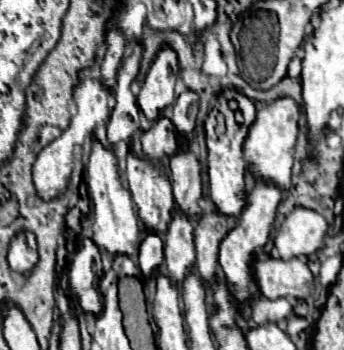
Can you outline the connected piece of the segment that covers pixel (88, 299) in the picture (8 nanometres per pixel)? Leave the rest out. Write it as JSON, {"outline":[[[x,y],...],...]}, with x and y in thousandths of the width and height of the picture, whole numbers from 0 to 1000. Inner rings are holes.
{"outline":[[[244,677],[203,757],[203,831],[250,894],[285,900],[297,889],[285,843],[291,786],[297,786],[291,711],[267,683]]]}

